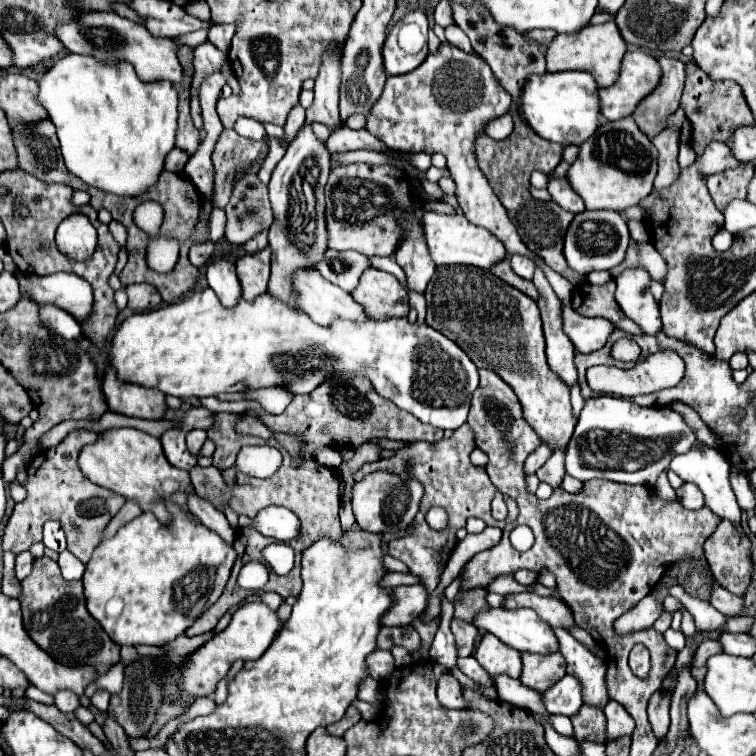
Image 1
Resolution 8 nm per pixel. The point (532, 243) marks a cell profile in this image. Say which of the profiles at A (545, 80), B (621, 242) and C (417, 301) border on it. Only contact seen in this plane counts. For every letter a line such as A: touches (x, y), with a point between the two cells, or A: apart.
A: touches (538, 135)
B: touches (563, 252)
C: apart

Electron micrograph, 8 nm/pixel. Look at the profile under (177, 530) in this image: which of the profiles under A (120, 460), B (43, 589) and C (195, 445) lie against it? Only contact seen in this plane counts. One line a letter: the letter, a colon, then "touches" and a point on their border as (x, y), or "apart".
A: touches (157, 517)
B: touches (94, 617)
C: apart

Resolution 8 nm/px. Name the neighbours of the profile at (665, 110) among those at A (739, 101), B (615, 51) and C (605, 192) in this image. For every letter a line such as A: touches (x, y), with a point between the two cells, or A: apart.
A: touches (683, 85)
B: apart
C: touches (640, 129)

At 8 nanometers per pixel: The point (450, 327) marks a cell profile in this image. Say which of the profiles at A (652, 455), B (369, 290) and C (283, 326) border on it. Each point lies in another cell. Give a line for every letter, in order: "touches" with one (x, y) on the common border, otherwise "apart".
A: touches (571, 435)
B: apart
C: touches (454, 343)

